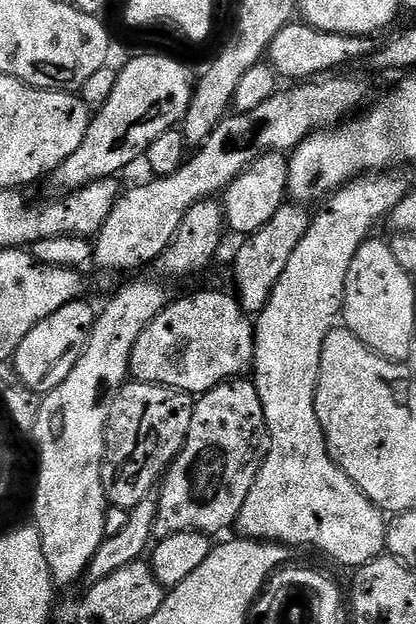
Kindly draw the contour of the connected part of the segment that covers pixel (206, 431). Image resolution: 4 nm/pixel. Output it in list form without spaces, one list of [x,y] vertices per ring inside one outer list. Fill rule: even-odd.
[[[252,380],[225,381],[222,385],[200,394],[193,407],[191,427],[187,431],[185,445],[165,470],[159,492],[156,494],[157,518],[153,528],[154,538],[160,539],[176,533],[214,535],[213,533],[221,533],[224,529],[232,530],[236,526],[239,511],[243,511],[243,503],[247,503],[247,491],[251,491],[261,463],[265,460],[268,440],[269,432],[263,415],[263,403]]]

